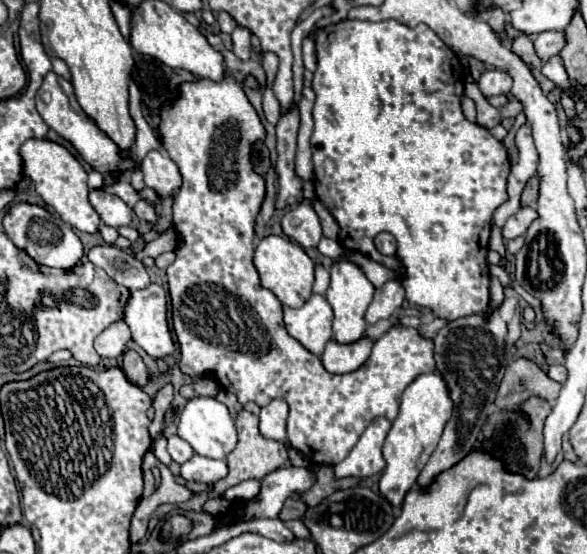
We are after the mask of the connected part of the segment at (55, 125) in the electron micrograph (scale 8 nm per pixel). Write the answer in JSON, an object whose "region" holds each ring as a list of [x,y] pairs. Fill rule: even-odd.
{"region":[[[50,71],[44,77],[44,83],[40,85],[40,89],[36,93],[36,109],[38,109],[40,117],[44,119],[44,123],[50,129],[54,129],[62,139],[66,139],[68,143],[72,143],[74,149],[82,155],[82,159],[88,165],[92,165],[92,169],[98,171],[104,177],[104,185],[114,185],[122,177],[126,177],[128,173],[132,173],[132,171],[138,169],[138,165],[132,159],[132,155],[128,153],[128,155],[122,157],[120,147],[112,139],[108,139],[108,135],[104,131],[100,131],[98,125],[82,111],[82,107],[78,105],[76,97],[74,97],[72,85],[66,79],[62,79],[60,75],[56,75],[54,71]],[[114,173],[118,173],[118,177]]]}

